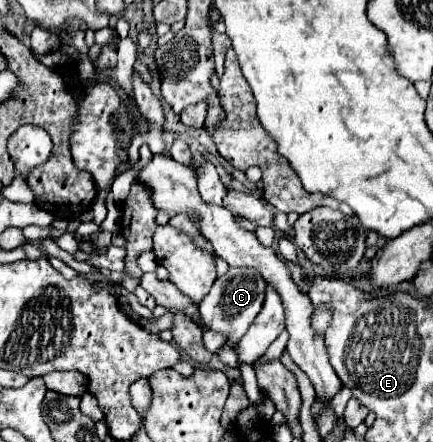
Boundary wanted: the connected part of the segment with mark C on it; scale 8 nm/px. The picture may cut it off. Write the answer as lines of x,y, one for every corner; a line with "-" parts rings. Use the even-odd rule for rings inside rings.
230,267
226,275
214,281
210,293
198,305
202,325
210,331
222,333
226,337
226,345
234,351
234,343
238,343
238,339
246,335
250,323
256,319
258,311
262,309
264,287
266,287
266,281
252,267

